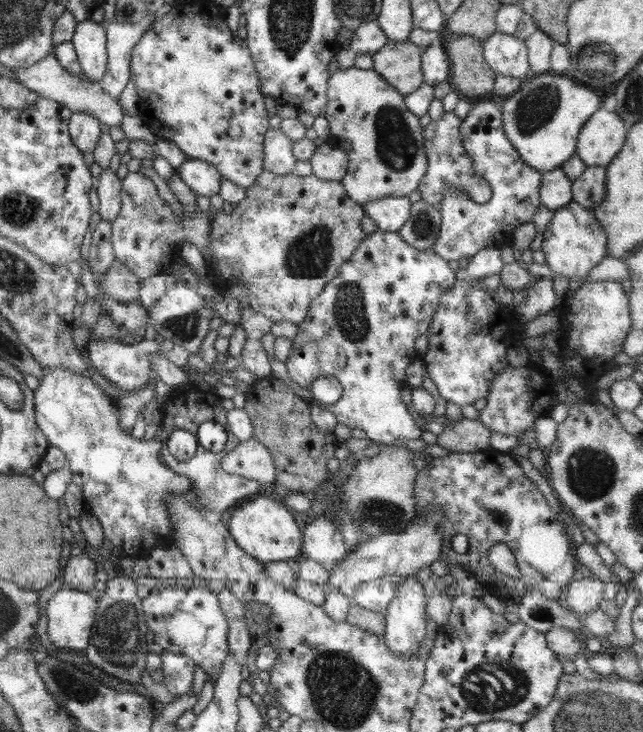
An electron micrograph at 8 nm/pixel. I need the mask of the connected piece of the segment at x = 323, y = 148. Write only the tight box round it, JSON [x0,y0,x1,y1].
[309,142,350,181]

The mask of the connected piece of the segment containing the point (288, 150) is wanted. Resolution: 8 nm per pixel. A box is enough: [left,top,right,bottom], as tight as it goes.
[264,129,294,176]

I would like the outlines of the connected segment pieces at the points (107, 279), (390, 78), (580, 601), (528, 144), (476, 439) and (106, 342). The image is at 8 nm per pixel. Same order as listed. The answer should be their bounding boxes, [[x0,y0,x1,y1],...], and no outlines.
[[98,262,140,303],[371,40,424,95],[565,575,604,615],[502,72,601,174],[437,418,491,453],[87,339,160,392]]

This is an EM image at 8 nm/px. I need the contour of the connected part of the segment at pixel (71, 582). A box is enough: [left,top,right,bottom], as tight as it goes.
[63,552,101,593]

